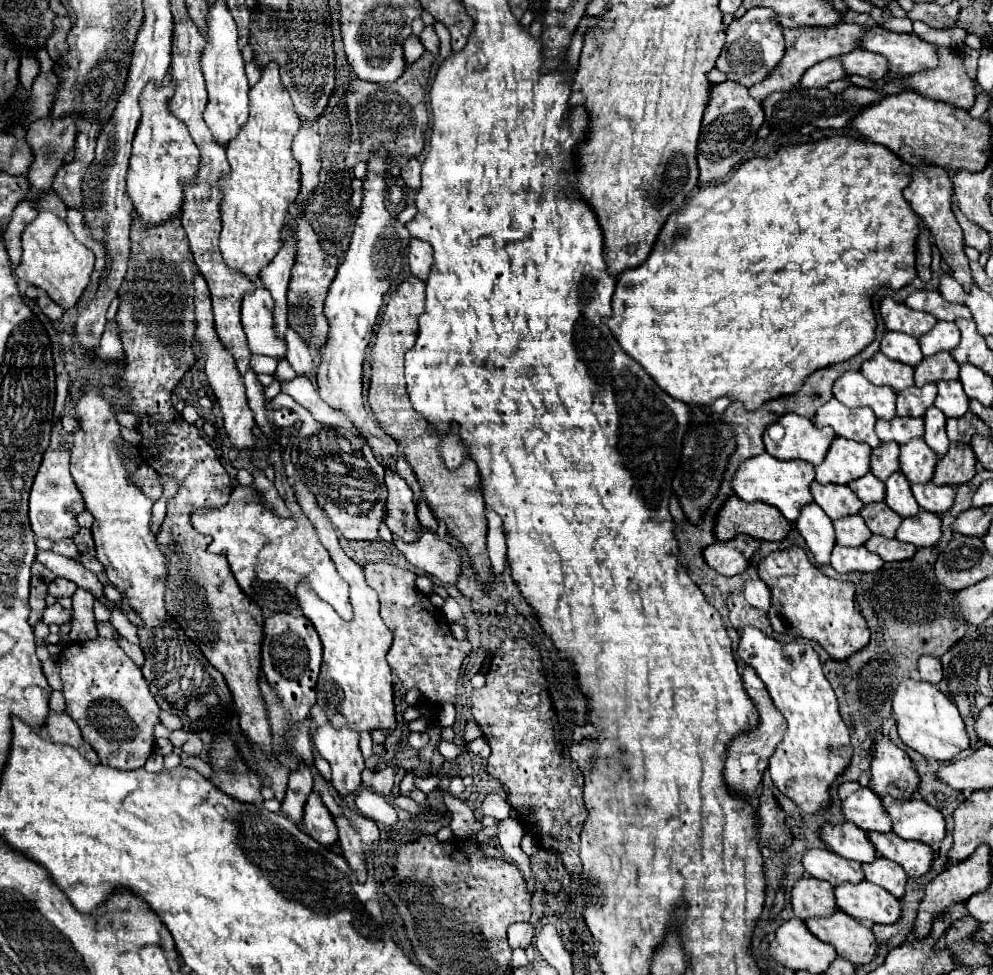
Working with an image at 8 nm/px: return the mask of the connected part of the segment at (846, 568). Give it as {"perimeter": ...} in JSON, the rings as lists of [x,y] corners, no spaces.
{"perimeter":[[[835,545],[833,555],[831,555],[831,567],[839,573],[851,573],[851,571],[875,573],[883,567],[883,561],[877,559],[877,555],[873,555],[865,547]]]}

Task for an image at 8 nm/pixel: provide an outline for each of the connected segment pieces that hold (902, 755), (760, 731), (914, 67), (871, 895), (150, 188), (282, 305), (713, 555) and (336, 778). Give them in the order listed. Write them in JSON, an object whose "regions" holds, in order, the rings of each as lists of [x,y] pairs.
{"regions":[[[[877,735],[869,789],[879,797],[891,795],[895,799],[911,799],[917,787],[919,775],[909,755],[885,735]]],[[[745,667],[743,673],[741,673],[741,677],[743,677],[743,687],[745,687],[747,695],[749,695],[757,708],[760,716],[760,724],[757,729],[749,731],[749,733],[745,733],[745,735],[741,735],[741,737],[737,737],[737,739],[729,745],[729,755],[727,755],[727,759],[725,759],[725,781],[727,781],[727,785],[729,785],[735,793],[745,795],[745,797],[749,797],[749,799],[755,803],[757,785],[759,785],[759,781],[761,781],[761,777],[763,777],[763,771],[765,771],[767,765],[769,765],[769,757],[775,753],[777,745],[781,743],[781,739],[783,739],[783,735],[785,735],[785,731],[787,731],[787,723],[785,723],[785,717],[773,707],[773,701],[771,701],[769,693],[767,693],[763,681],[757,677],[757,673],[755,673],[751,667]]],[[[875,27],[865,33],[861,47],[885,55],[889,71],[895,73],[913,75],[939,65],[937,45],[919,39],[915,33],[893,33],[889,29]]],[[[869,881],[857,885],[839,885],[835,889],[835,899],[837,907],[855,919],[893,925],[901,917],[901,903],[889,891]]],[[[151,81],[145,85],[145,91],[139,97],[141,119],[133,139],[133,153],[129,159],[125,193],[133,201],[133,209],[141,223],[145,223],[145,227],[153,227],[159,223],[167,223],[169,219],[175,219],[181,213],[181,205],[185,199],[183,185],[197,183],[199,151],[185,123],[179,121],[167,107],[173,97],[173,91],[173,81],[165,81],[159,87]]],[[[289,231],[283,247],[279,253],[269,261],[269,265],[261,271],[261,283],[269,289],[269,293],[275,299],[275,329],[279,335],[285,333],[287,329],[287,283],[289,283],[289,271],[293,267],[295,255],[297,253],[297,239],[293,231]]],[[[739,535],[739,539],[731,539],[727,543],[713,543],[703,551],[703,557],[709,567],[725,577],[733,577],[743,573],[749,567],[751,557],[761,547],[761,541],[751,539],[747,535]]],[[[331,723],[313,733],[313,743],[319,755],[333,769],[331,785],[341,797],[355,793],[361,787],[361,771],[365,769],[359,751],[359,733],[353,729],[333,729]]]]}

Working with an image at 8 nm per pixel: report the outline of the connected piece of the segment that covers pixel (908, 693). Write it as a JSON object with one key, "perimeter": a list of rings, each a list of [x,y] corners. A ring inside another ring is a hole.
{"perimeter":[[[905,679],[893,695],[893,713],[897,715],[897,731],[901,741],[921,753],[925,759],[951,761],[969,747],[969,735],[965,731],[957,705],[949,701],[937,685]]]}

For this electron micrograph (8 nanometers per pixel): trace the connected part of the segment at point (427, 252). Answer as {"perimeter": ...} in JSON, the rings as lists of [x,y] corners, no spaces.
{"perimeter":[[[411,239],[411,245],[409,245],[411,275],[421,281],[427,281],[431,265],[433,265],[433,249],[429,247],[429,243],[421,243],[419,239]]]}

